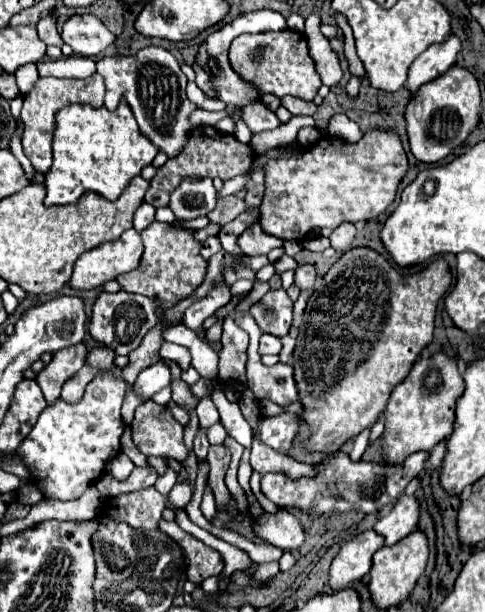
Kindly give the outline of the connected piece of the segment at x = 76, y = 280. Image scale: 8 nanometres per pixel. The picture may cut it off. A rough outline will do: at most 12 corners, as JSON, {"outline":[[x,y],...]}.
{"outline":[[133,228],[75,262],[69,286],[93,290],[139,266]]}

